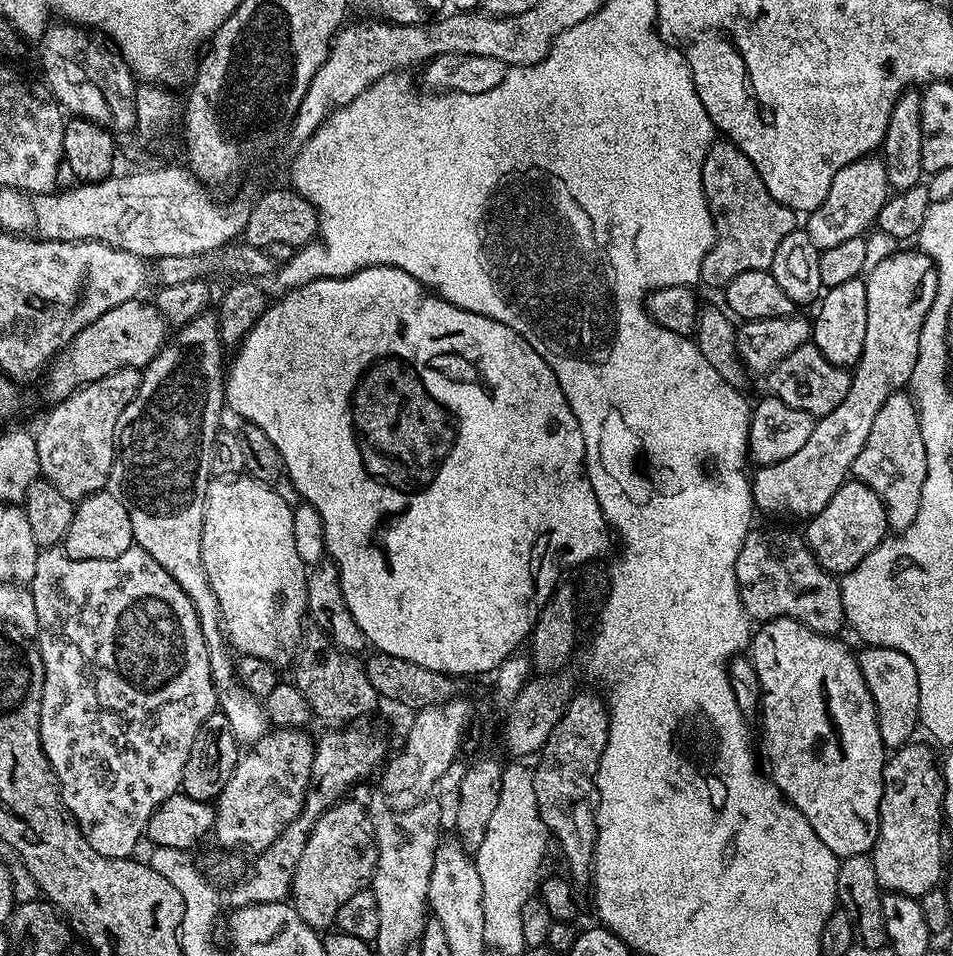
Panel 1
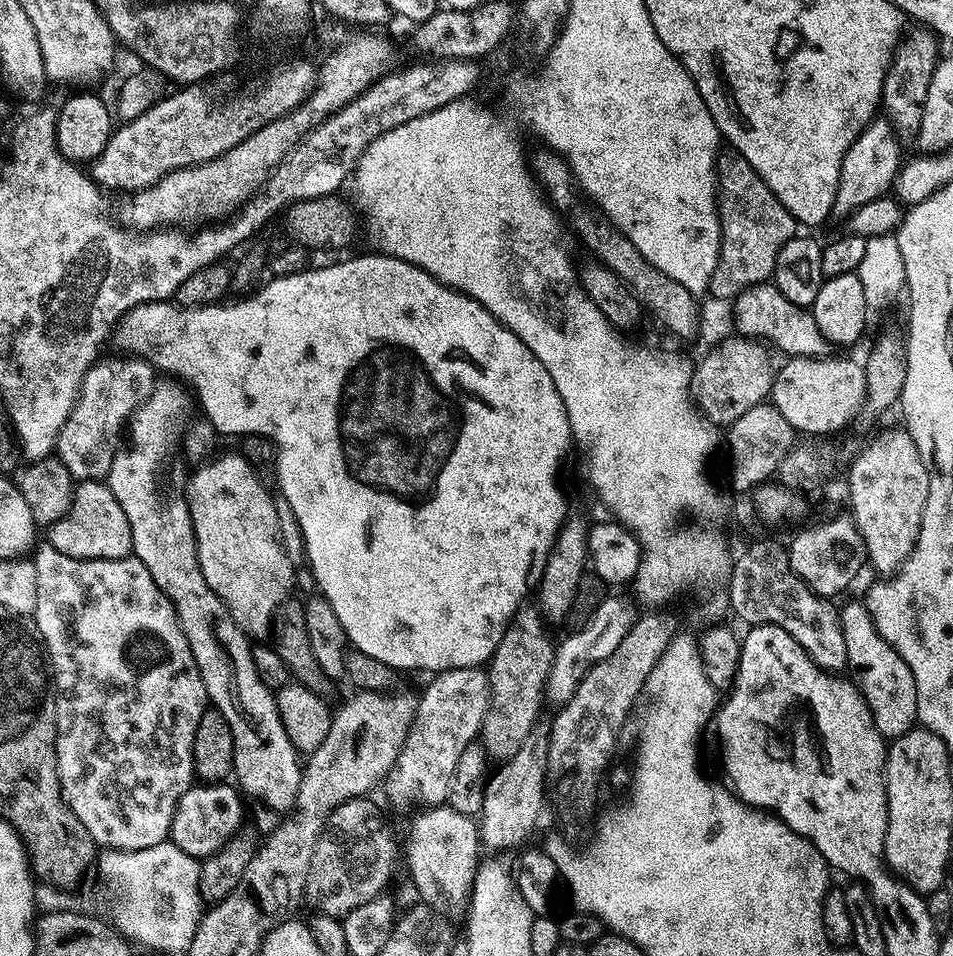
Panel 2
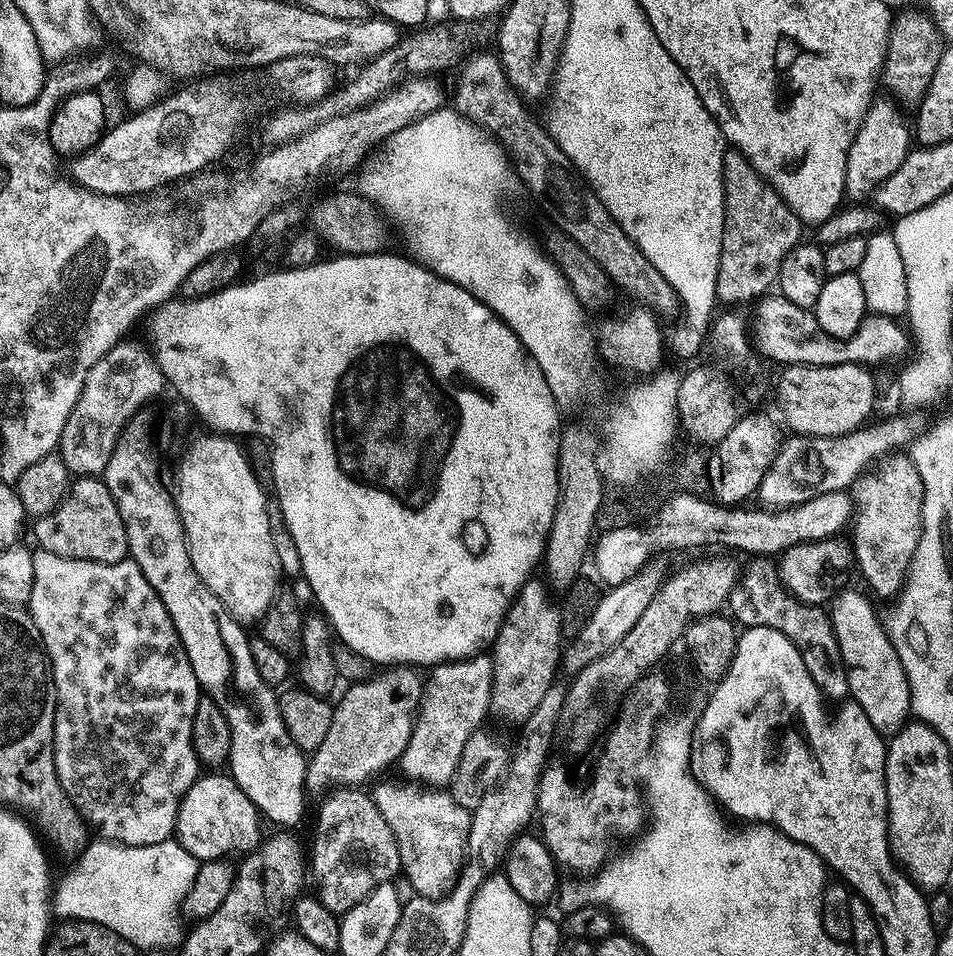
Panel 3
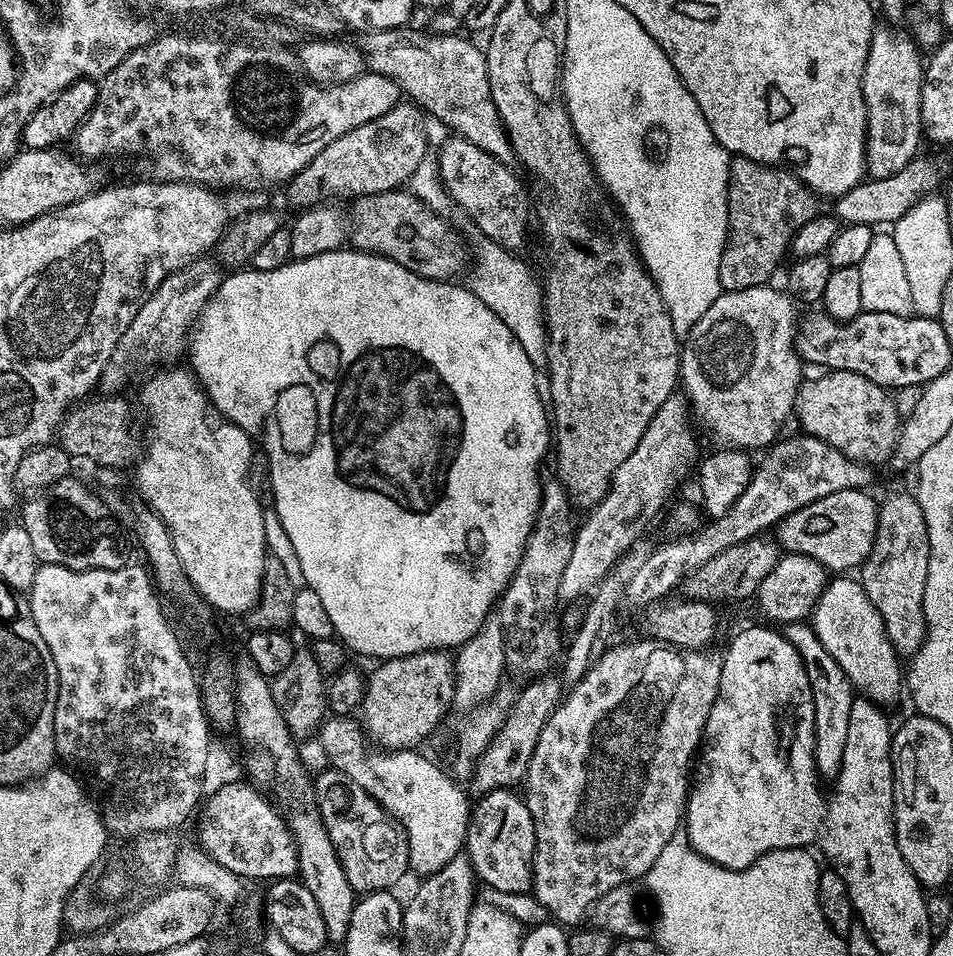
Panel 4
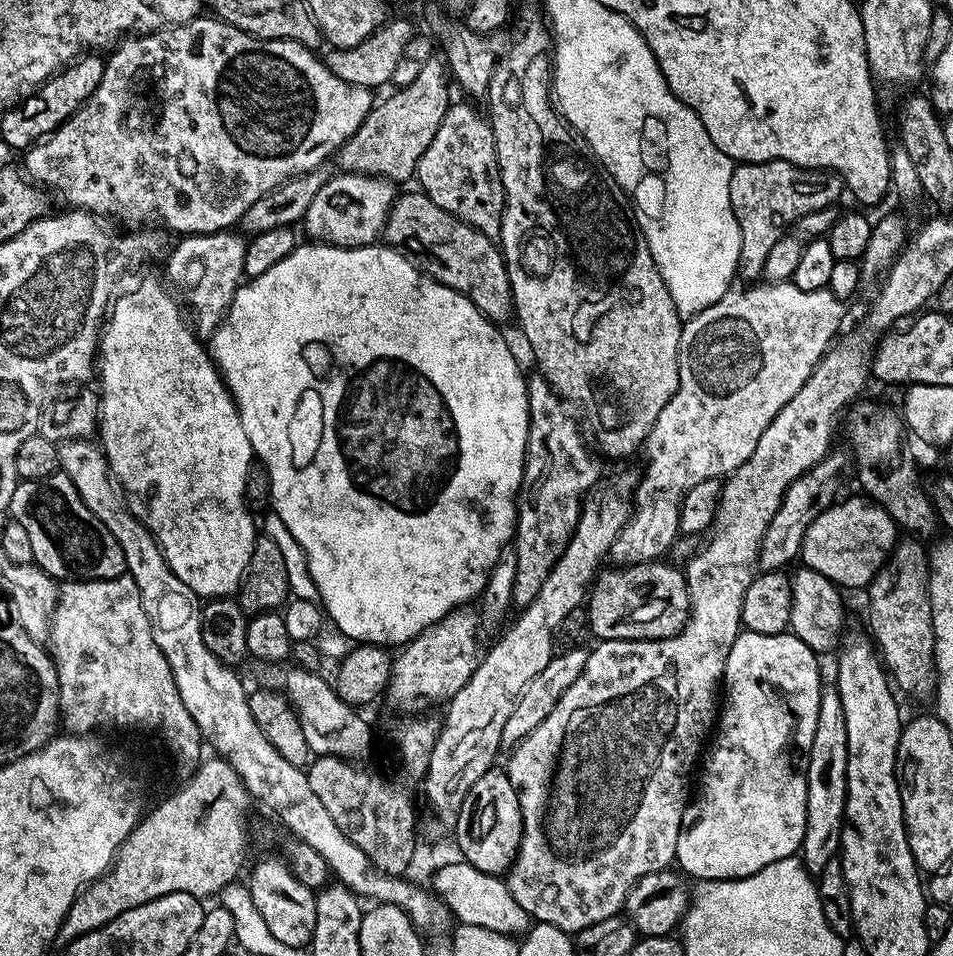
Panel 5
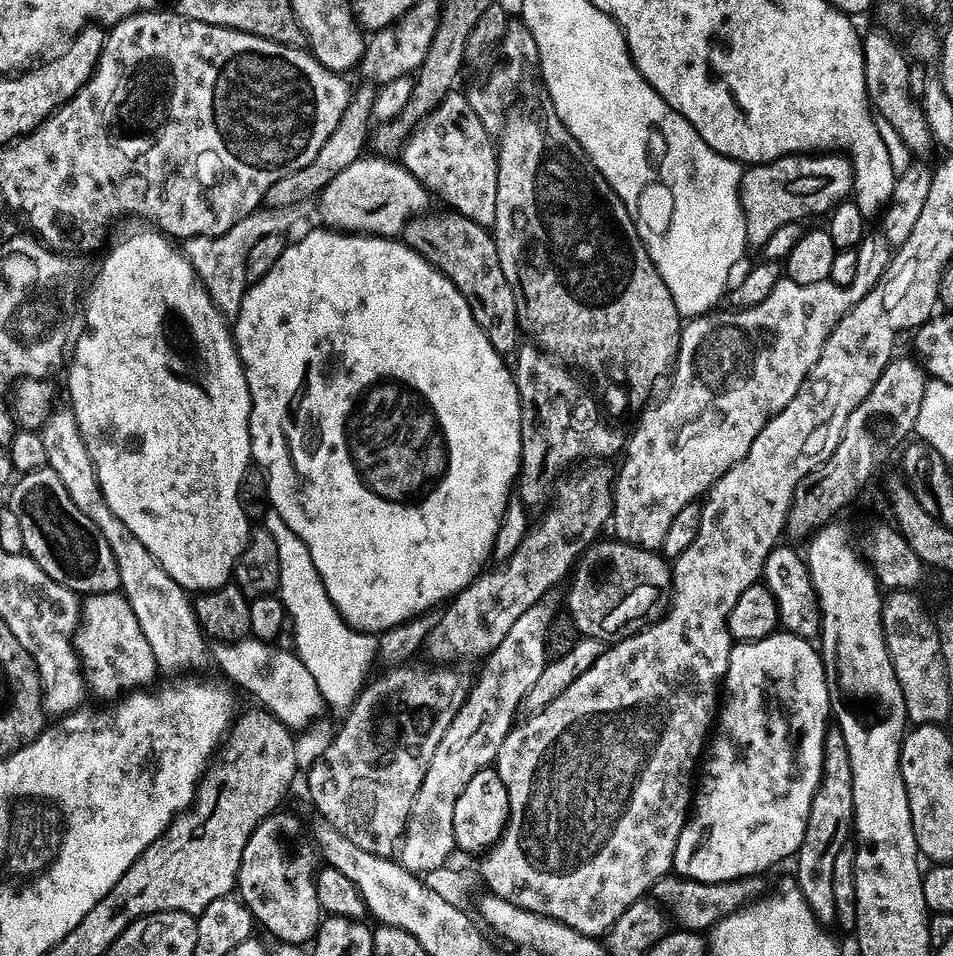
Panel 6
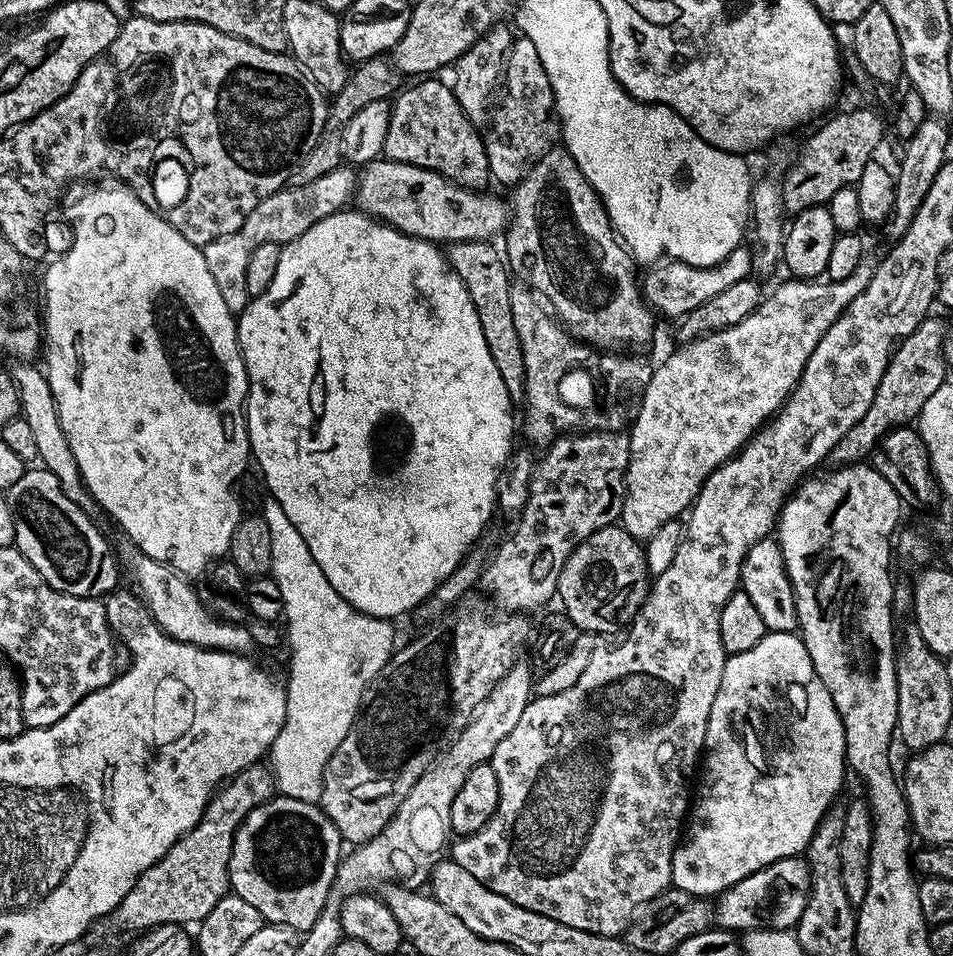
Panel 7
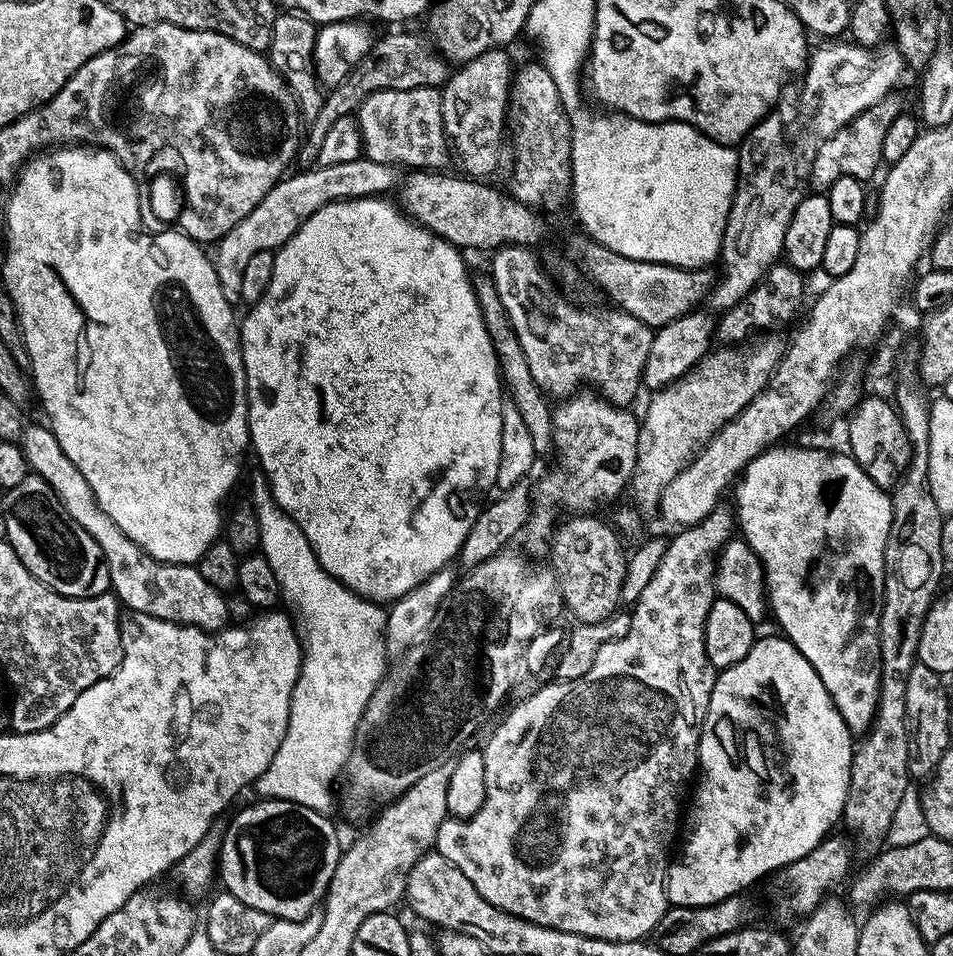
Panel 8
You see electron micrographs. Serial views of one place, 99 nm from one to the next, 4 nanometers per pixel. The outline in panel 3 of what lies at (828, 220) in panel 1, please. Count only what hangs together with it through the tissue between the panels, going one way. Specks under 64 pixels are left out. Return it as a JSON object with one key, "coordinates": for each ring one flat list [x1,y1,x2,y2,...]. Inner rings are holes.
{"coordinates":[[873,99,868,113,864,115,862,126,850,146,850,154,846,160,844,190,853,201,863,201,865,199,863,196,871,197,873,192,898,170,913,147,913,129,909,121,908,124,904,121,899,108,901,105,895,99,889,99]]}

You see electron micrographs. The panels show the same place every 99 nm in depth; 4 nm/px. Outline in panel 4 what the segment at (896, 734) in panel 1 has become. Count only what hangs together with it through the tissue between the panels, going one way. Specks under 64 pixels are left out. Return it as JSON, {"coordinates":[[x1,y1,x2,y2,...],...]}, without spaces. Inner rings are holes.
{"coordinates":[[840,574,829,579,812,608,810,623,818,642,826,646,826,651,834,657,834,662,842,666,846,678,850,678,853,689,863,699,873,704,889,706,899,698,906,684,906,676,900,672,901,657,896,655,894,646,884,629,882,616,864,593,859,579,848,574]]}

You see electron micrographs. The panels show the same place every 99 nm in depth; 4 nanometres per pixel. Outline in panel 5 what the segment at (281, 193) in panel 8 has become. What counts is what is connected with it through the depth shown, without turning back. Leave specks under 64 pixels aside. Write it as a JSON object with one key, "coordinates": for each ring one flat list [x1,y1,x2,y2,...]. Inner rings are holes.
{"coordinates":[[232,230,211,232,205,236,188,234,181,240,184,241,173,250,172,257,168,260,167,283,183,297,186,304,188,299,189,309,192,307,196,311,196,320,194,316,196,335,211,338,226,318,230,302,245,279,246,240,243,235]]}

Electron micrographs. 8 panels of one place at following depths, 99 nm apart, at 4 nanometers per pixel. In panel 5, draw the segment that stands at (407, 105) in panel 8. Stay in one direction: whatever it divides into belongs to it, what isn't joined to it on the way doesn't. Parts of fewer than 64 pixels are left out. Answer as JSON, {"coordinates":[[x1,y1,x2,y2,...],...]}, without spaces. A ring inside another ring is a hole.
{"coordinates":[[450,103,437,133,434,134,434,140,418,160,414,180,415,183,420,183,417,184,419,191,429,196,438,206,442,206,442,210,454,214,482,234,496,238,500,235,500,219,504,213,504,187,500,181,491,123,481,113,480,116,468,104]]}

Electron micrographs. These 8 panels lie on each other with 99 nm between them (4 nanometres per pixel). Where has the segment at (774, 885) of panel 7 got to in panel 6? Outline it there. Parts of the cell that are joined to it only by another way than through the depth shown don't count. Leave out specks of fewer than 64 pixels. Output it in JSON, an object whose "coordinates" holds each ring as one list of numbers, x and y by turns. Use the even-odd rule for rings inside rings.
{"coordinates":[[669,874,654,882,650,896,675,923,676,920,680,923,677,925,681,929,704,934,731,912,737,912,739,908,752,903,753,900,761,899,766,892,764,879,763,875,758,875,744,876,740,880,730,882,694,882,685,876]]}

